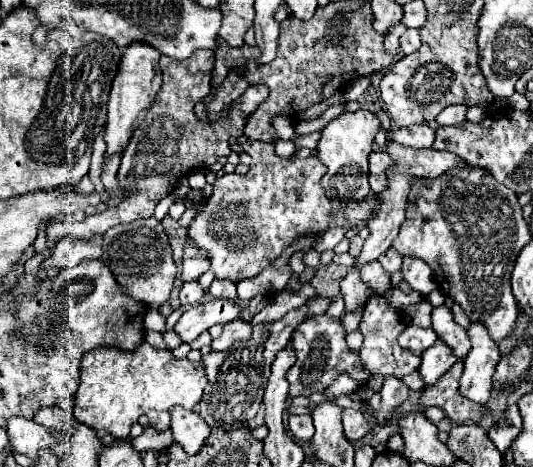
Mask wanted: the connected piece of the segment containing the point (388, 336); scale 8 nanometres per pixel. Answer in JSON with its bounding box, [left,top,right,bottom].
[360,295,422,377]

